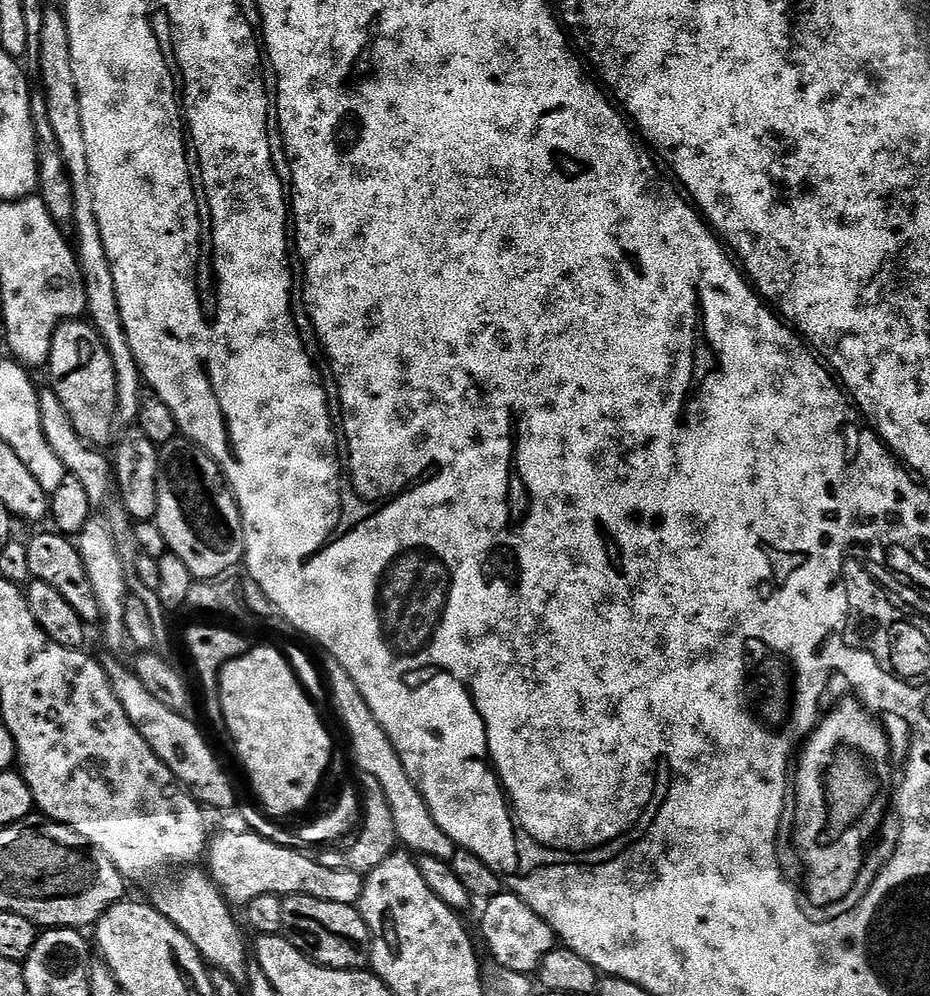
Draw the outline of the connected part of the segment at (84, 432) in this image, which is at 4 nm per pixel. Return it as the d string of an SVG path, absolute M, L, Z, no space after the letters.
M83 319L65 320L58 326L58 330L52 335L52 345L46 371L50 379L50 387L54 394L58 394L58 402L62 402L63 409L70 416L70 422L74 430L78 432L86 443L93 446L104 446L108 439L111 441L112 427L117 427L116 419L116 375L114 374L114 362L112 355L108 353L108 347L102 342L91 323Z

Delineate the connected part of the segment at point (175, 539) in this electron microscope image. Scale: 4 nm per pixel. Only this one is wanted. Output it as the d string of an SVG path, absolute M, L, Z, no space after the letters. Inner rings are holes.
M187 438L159 445L158 510L155 523L166 538L168 552L186 562L197 580L209 580L237 567L244 558L244 527L236 497L224 473L207 452Z

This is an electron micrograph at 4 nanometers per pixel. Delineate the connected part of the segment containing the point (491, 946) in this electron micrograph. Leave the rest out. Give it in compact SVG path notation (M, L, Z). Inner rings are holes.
M507 890L488 898L483 906L485 908L480 916L480 932L484 935L484 944L488 947L489 954L497 960L495 963L506 970L535 973L542 958L546 958L546 954L557 947L558 938L551 926L538 918L538 914L534 914L534 910L530 910L530 906L522 902L522 898Z

